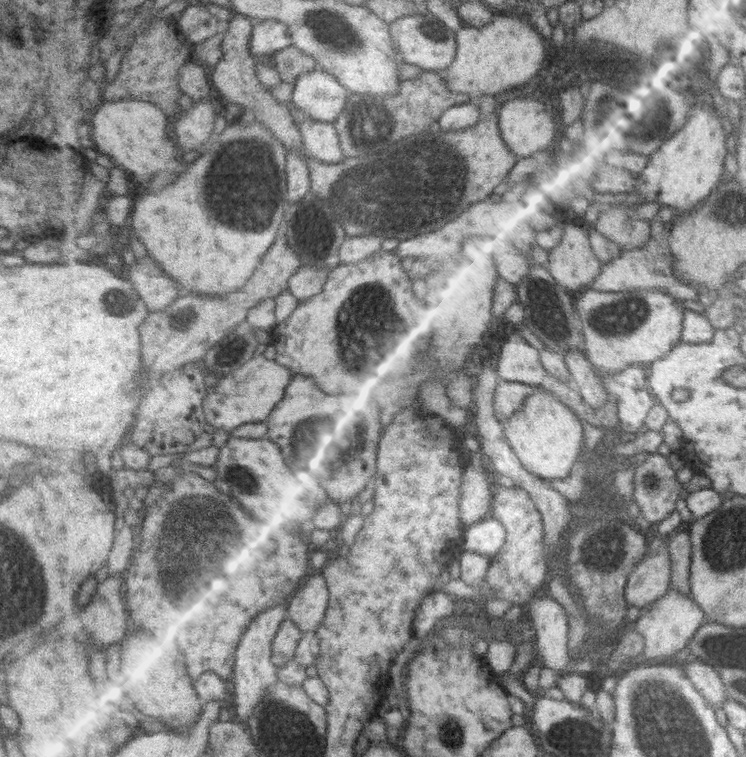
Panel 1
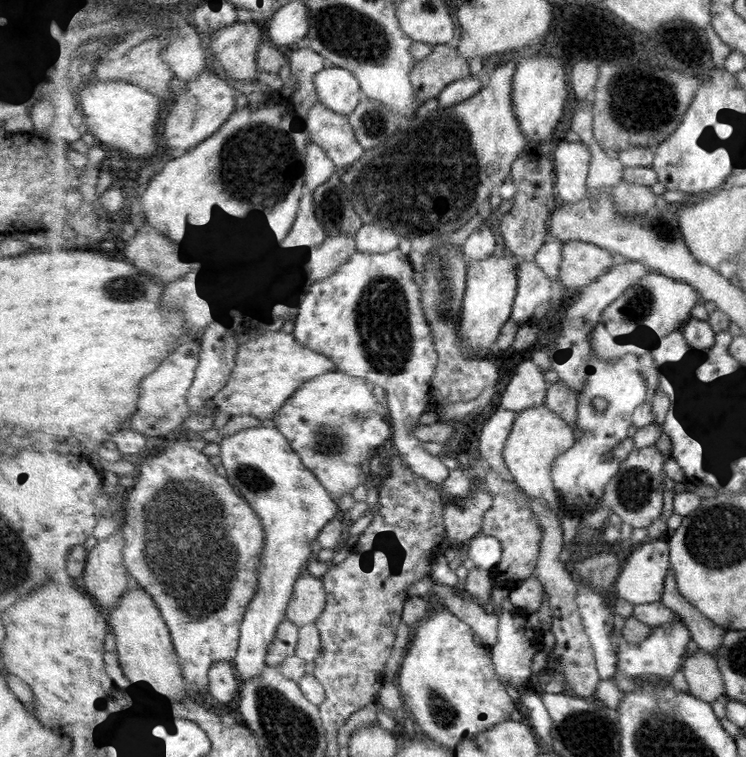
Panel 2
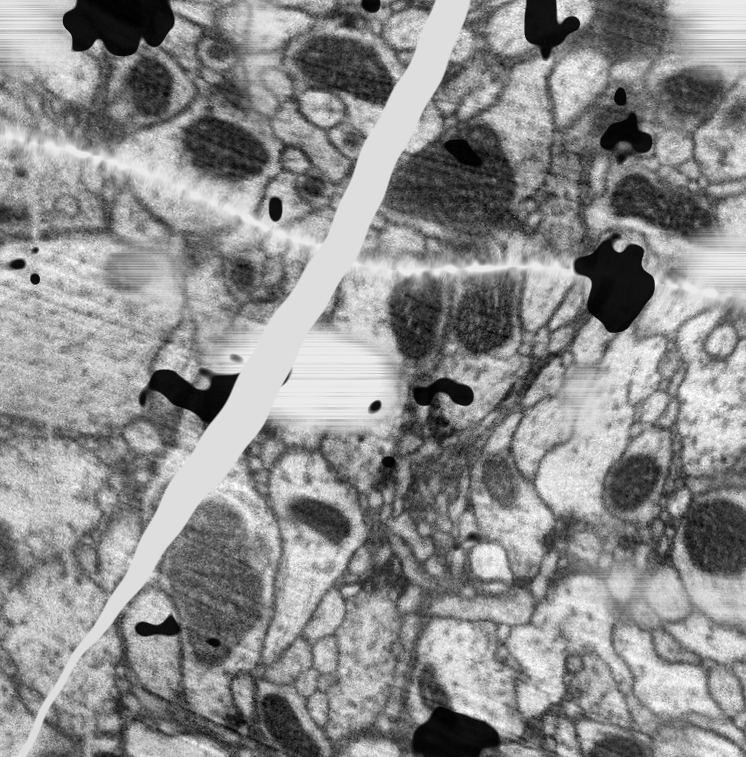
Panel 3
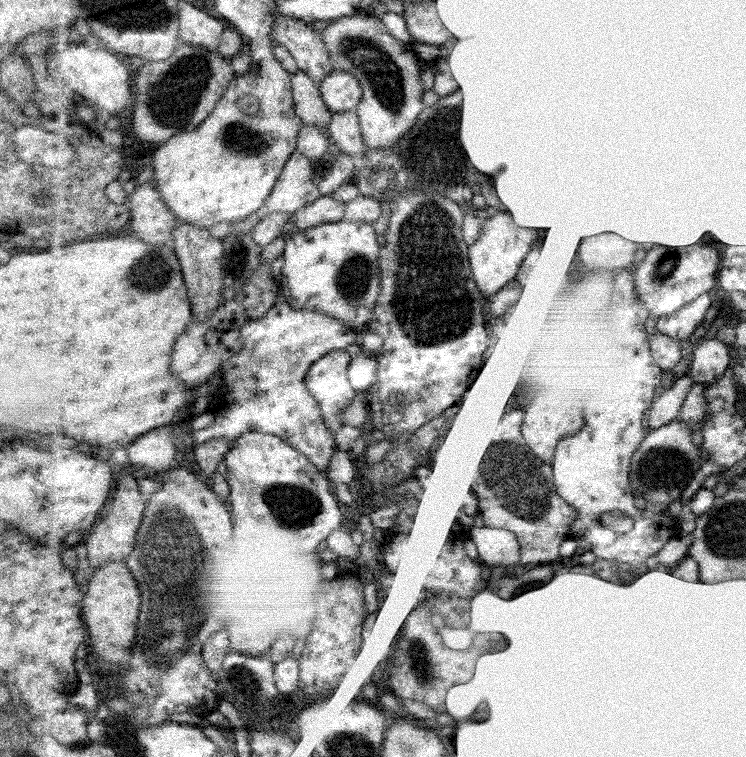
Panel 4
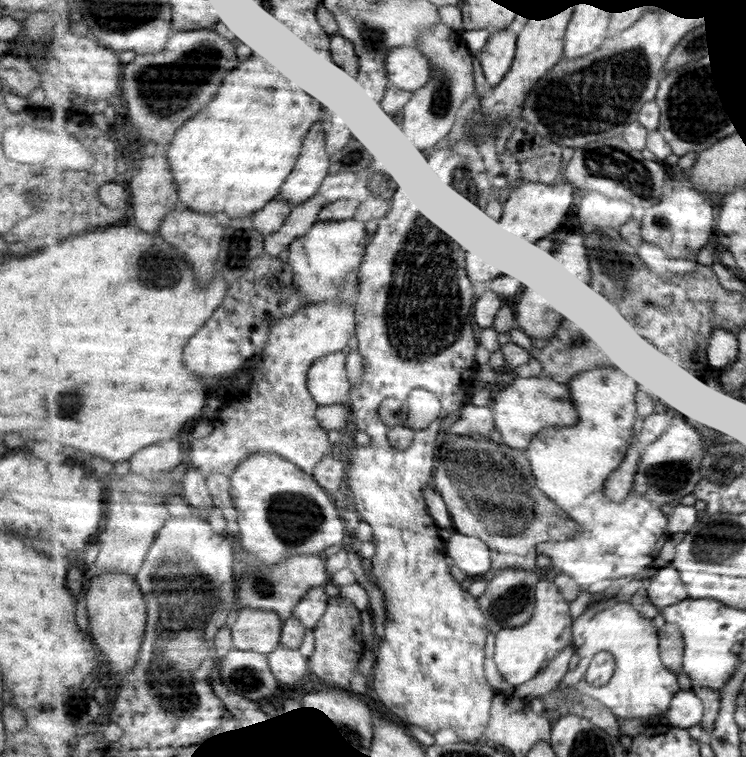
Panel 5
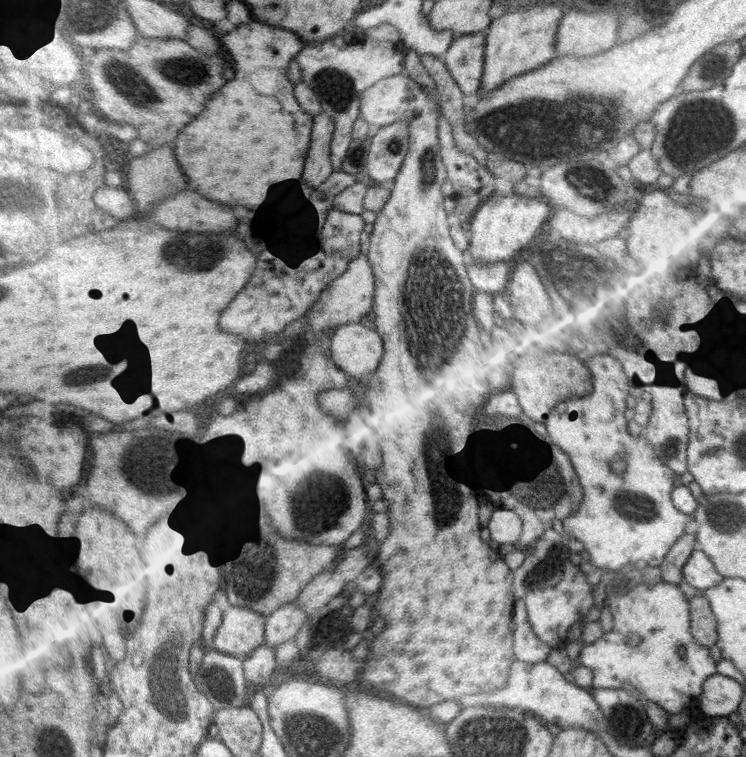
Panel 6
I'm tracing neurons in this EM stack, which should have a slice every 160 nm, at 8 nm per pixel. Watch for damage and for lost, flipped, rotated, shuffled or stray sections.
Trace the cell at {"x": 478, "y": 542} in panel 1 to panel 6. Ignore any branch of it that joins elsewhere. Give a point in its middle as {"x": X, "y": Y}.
{"x": 507, "y": 527}

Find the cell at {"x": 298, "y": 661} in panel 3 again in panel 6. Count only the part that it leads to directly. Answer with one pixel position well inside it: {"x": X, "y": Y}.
{"x": 240, "y": 634}

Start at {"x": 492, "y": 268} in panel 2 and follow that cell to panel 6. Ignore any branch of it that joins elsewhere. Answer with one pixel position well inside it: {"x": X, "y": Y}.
{"x": 499, "y": 230}

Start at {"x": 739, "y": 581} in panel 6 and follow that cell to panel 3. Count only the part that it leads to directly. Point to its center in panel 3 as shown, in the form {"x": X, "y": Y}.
{"x": 703, "y": 636}

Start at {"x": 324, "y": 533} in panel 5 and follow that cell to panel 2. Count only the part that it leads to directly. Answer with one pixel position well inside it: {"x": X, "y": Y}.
{"x": 292, "y": 502}

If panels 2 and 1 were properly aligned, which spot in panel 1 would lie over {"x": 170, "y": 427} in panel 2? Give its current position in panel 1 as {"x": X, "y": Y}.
{"x": 179, "y": 442}

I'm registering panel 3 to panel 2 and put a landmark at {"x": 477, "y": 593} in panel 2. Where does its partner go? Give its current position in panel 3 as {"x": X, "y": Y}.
{"x": 485, "y": 610}

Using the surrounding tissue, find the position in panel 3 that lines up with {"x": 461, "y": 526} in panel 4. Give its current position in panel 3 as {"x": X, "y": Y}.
{"x": 453, "y": 532}

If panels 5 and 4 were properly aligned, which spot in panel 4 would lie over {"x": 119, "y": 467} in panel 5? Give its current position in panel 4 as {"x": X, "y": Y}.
{"x": 120, "y": 451}

